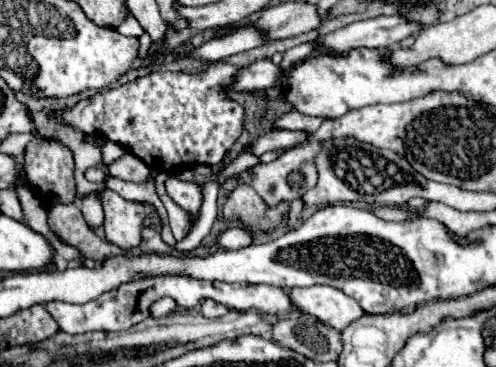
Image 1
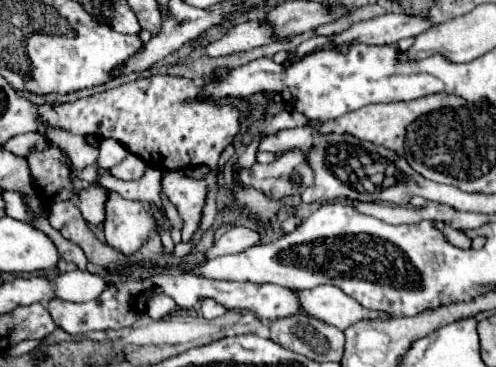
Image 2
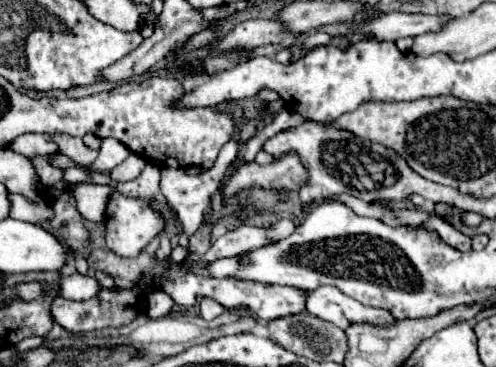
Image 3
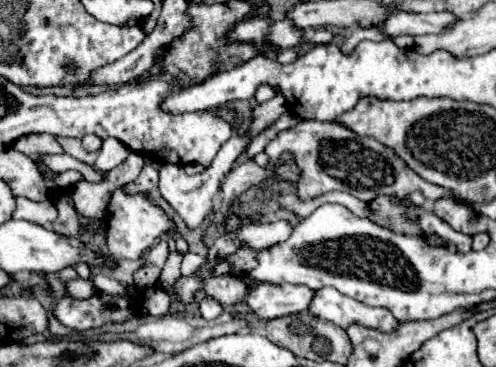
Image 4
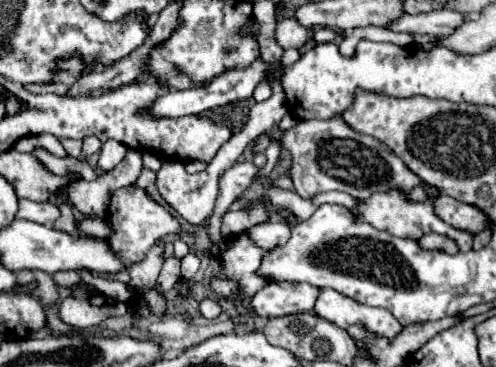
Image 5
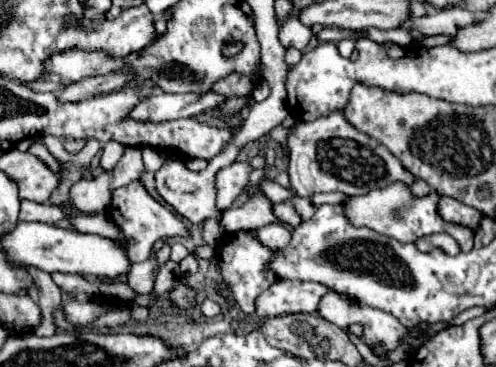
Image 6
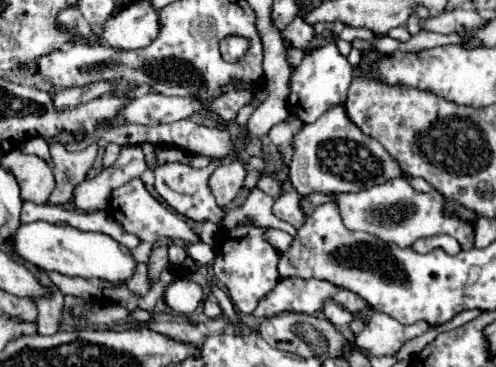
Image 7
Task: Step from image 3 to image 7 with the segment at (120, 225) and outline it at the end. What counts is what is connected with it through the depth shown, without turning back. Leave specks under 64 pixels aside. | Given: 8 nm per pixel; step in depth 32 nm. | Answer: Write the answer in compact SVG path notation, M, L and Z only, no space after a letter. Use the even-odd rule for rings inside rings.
M134 178L130 182L126 182L124 186L116 188L112 192L112 200L110 200L110 214L132 234L140 236L142 244L138 248L132 250L132 254L136 256L136 260L140 262L146 262L148 256L150 256L150 250L152 250L152 244L158 236L164 236L164 238L170 238L170 240L182 240L182 242L198 242L198 234L188 226L186 218L176 218L176 212L168 210L166 206L162 206L146 188L144 188L144 182L140 178Z

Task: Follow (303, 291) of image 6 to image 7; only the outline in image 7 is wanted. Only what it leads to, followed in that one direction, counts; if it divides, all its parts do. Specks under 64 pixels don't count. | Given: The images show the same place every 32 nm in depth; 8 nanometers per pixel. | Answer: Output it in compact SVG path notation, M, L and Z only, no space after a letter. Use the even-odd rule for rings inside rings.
M284 278L264 300L258 302L258 306L256 306L256 310L252 312L252 316L256 316L256 318L272 318L272 316L276 316L276 314L280 314L280 312L306 312L306 314L314 314L314 312L322 310L322 304L324 304L326 300L338 302L344 310L348 310L348 312L352 312L352 314L370 308L368 302L366 302L360 294L356 294L356 292L352 292L352 290L346 290L346 288L342 288L342 286L330 284L330 282L326 282L326 280Z

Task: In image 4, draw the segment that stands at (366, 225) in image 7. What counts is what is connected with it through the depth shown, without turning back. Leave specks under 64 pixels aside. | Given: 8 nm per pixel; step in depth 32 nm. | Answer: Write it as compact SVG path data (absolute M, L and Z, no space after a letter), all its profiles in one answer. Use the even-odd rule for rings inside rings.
M374 196L368 202L368 218L382 226L388 228L396 234L406 234L406 236L422 236L422 234L438 234L446 242L456 244L460 252L470 252L472 250L472 236L462 234L454 230L450 224L440 220L432 210L424 206L414 206L414 204L404 204L396 196Z

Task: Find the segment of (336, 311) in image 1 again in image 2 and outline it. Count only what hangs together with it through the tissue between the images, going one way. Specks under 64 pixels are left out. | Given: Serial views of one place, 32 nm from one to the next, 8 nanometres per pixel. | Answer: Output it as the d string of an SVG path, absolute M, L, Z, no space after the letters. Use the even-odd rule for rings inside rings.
M320 286L320 288L312 288L312 290L296 290L296 292L300 296L300 304L302 304L304 312L308 312L310 316L320 318L328 324L334 324L340 330L346 330L354 322L368 320L368 316L348 314L344 310L344 298L348 298L348 300L352 300L352 298L346 296L336 286Z

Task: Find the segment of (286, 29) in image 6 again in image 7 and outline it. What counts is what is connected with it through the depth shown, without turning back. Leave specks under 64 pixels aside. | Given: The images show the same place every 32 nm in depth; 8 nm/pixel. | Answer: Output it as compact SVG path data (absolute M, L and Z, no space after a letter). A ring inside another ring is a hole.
M296 16L296 20L288 26L288 32L284 32L282 40L286 46L294 46L294 48L302 48L306 50L314 38L314 26L308 24L302 16Z

